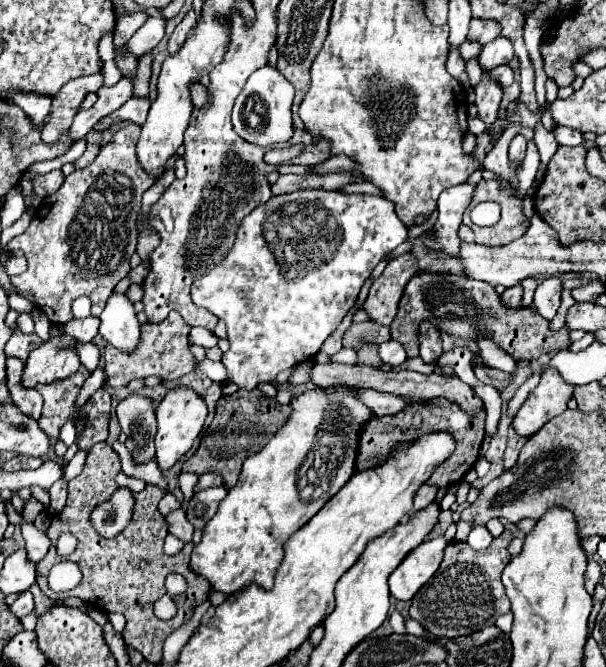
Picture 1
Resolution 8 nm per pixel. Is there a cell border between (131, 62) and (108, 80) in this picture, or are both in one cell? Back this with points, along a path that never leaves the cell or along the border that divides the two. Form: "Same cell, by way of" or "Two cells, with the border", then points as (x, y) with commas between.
Two cells, with the border (112, 54), (114, 57), (114, 61), (116, 62), (117, 68), (119, 69), (119, 72), (121, 72), (122, 76)

